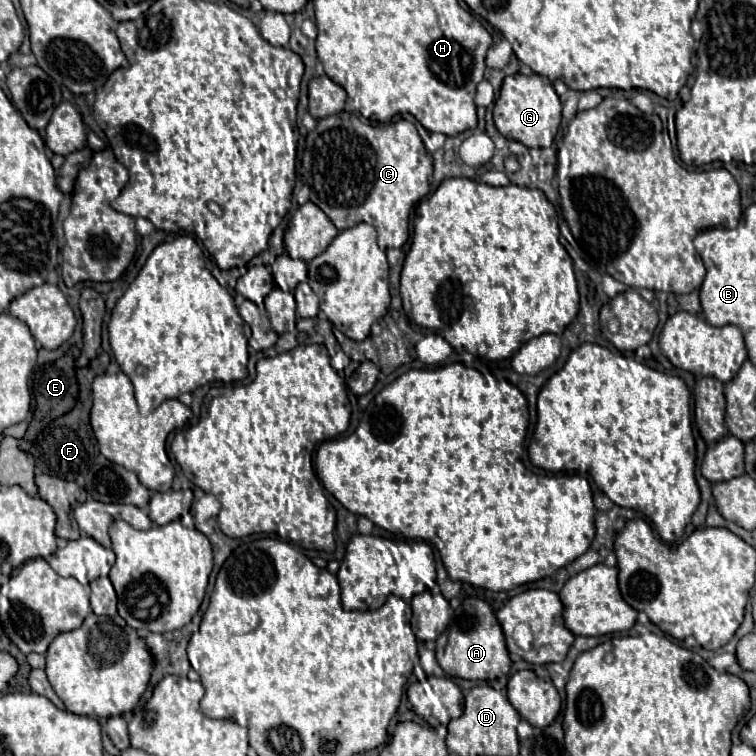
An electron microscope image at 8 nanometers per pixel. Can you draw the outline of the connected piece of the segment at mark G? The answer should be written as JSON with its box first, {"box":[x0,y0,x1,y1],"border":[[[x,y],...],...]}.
{"box":[494,73,562,147],"border":[[[536,73],[532,75],[508,75],[504,77],[500,97],[494,103],[496,129],[506,137],[524,143],[526,147],[550,147],[560,125],[562,103],[552,83]]]}

